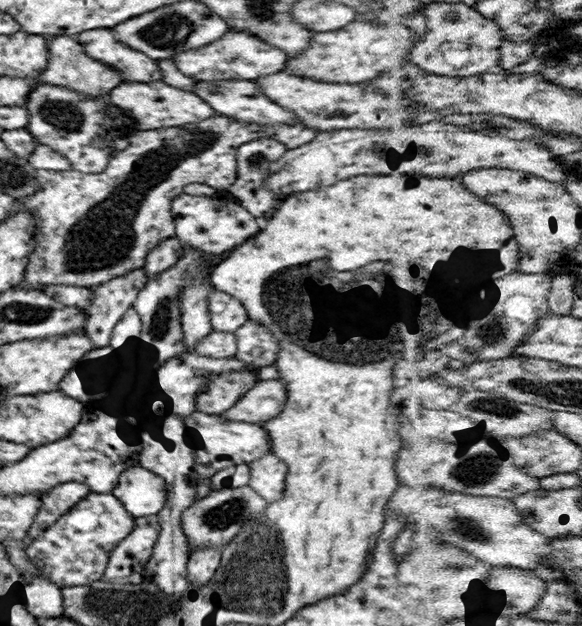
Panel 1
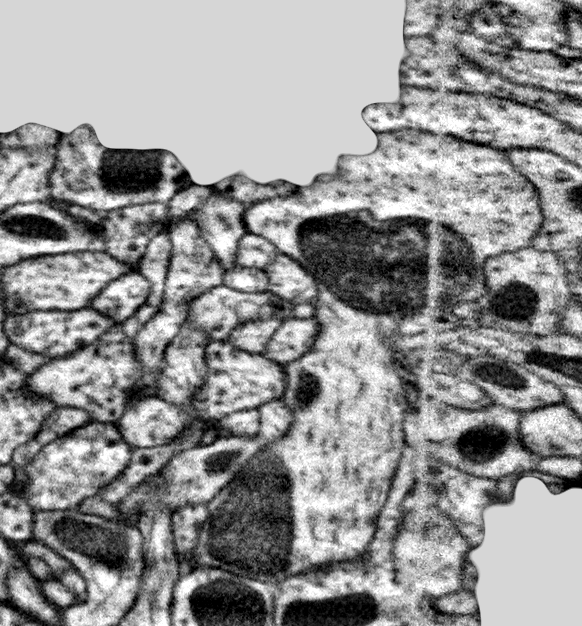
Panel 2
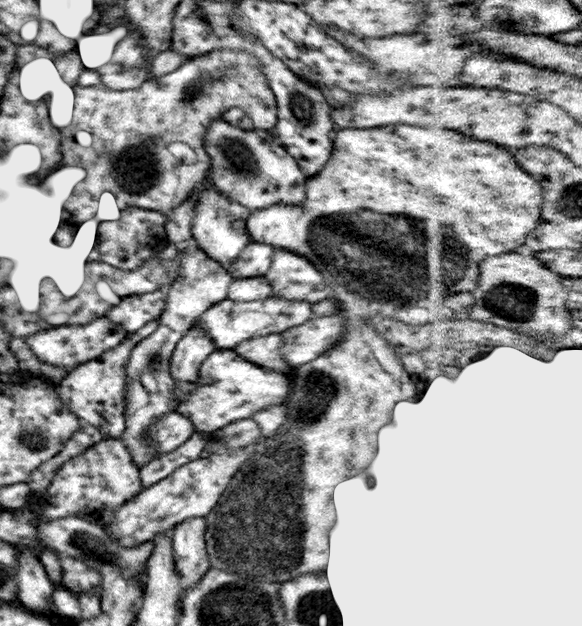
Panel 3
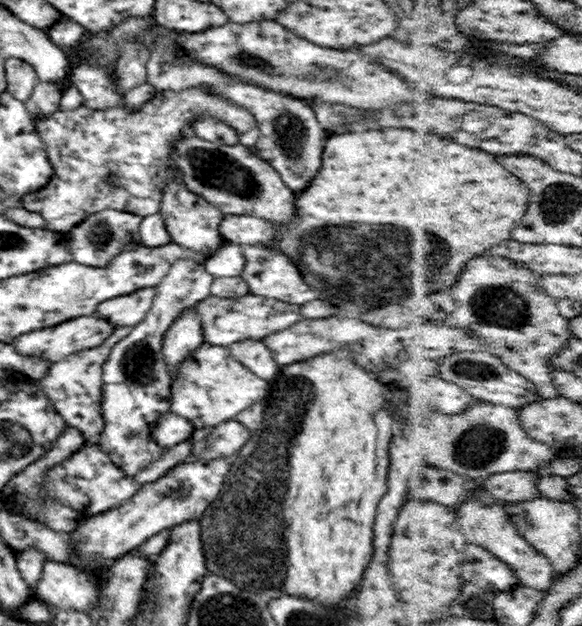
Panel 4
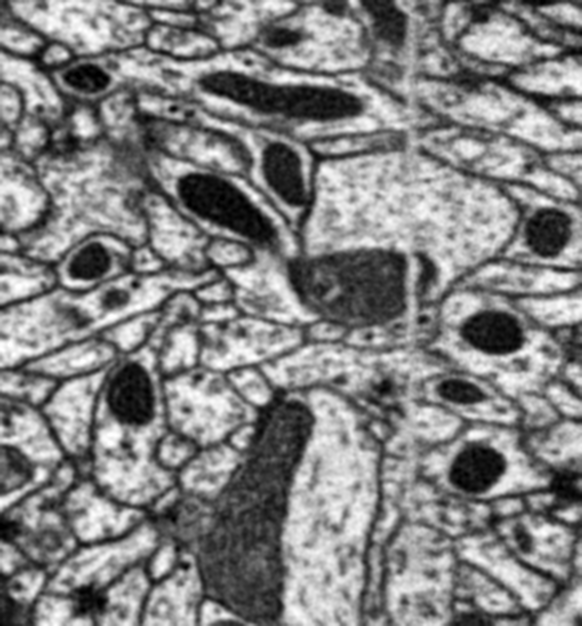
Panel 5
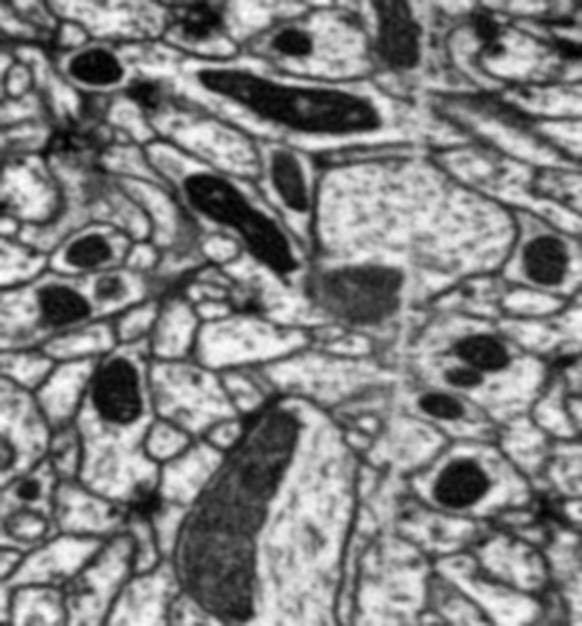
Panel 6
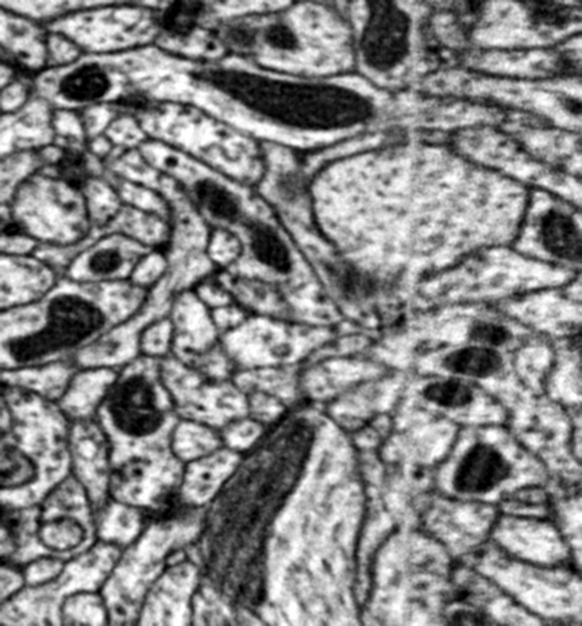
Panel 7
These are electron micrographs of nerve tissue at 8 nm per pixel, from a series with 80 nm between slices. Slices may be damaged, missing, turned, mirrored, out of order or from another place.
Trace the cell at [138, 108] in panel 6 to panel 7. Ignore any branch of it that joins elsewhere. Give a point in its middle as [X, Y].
[125, 131]

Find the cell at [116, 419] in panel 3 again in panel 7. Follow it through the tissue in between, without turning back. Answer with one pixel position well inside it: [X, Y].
[79, 404]

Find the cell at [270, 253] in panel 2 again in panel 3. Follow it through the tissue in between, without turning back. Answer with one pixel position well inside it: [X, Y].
[256, 260]

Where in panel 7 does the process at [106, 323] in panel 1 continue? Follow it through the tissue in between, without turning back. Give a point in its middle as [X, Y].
[113, 258]

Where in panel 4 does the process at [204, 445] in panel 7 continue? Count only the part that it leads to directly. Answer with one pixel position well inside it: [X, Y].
[171, 429]

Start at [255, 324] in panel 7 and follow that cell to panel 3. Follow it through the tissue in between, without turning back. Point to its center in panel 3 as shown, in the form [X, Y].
[231, 324]

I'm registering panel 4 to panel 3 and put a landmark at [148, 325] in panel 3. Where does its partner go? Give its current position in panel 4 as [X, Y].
[131, 322]

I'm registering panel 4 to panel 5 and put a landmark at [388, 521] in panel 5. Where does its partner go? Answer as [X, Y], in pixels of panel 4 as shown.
[393, 497]

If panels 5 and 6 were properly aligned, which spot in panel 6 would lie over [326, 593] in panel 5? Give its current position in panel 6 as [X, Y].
[299, 598]

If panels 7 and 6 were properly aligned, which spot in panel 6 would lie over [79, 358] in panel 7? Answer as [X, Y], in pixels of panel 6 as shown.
[64, 345]

